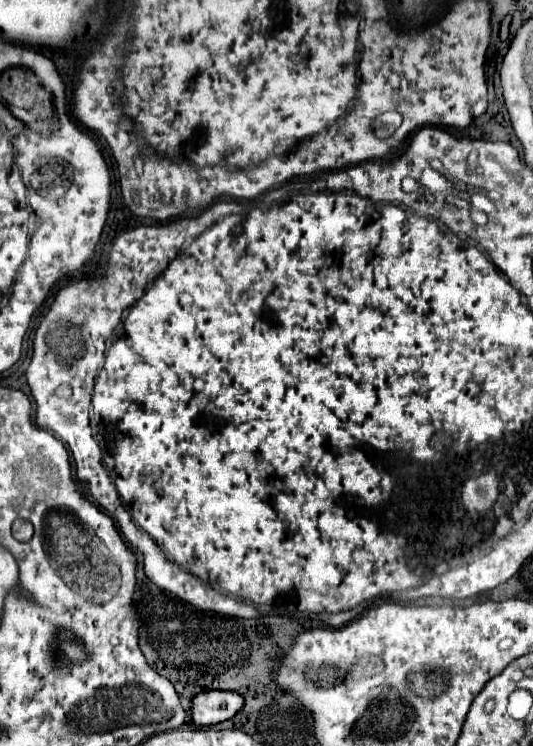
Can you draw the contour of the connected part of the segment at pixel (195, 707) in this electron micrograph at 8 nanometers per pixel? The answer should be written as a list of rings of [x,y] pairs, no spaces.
[[[205,691],[191,701],[191,721],[197,727],[209,727],[231,719],[243,707],[243,697],[231,691]]]

